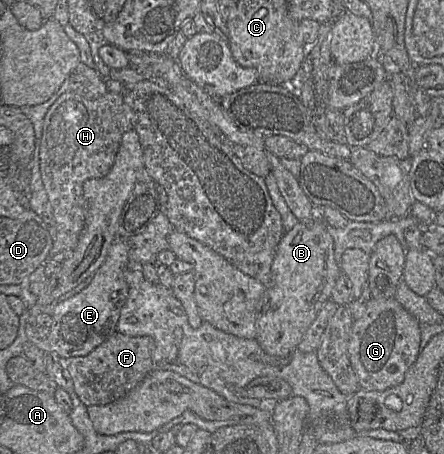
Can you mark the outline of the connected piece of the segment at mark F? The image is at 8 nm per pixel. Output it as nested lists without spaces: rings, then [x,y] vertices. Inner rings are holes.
[[[115,331],[88,355],[60,358],[60,362],[71,376],[74,392],[85,406],[106,405],[126,396],[152,371],[154,348],[155,342],[150,336],[131,337]]]

